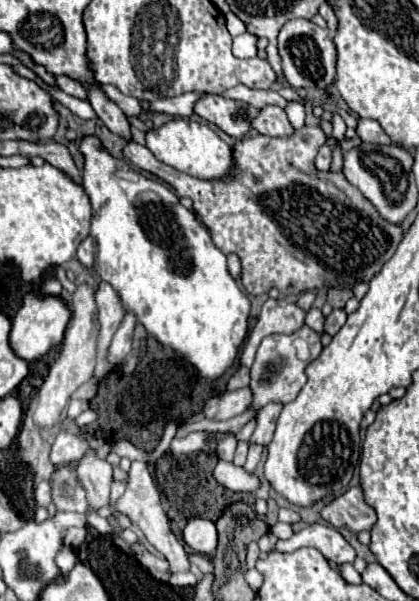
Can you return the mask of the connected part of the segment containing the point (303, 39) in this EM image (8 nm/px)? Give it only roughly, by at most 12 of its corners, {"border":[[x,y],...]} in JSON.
{"border":[[288,21],[278,35],[292,87],[326,89],[336,79],[328,29]]}

